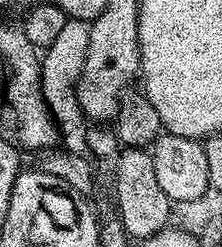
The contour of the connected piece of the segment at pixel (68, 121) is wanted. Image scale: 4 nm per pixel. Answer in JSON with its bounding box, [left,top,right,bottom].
[41,19,89,153]

